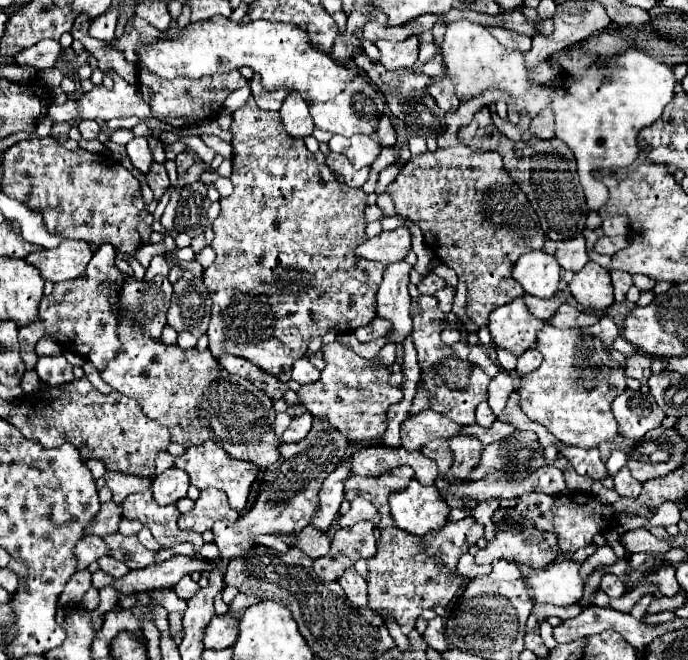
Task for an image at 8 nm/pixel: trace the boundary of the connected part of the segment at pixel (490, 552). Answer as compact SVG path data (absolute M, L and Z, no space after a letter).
M523 523L519 527L499 527L495 539L475 555L475 561L493 563L497 559L507 559L517 565L539 569L553 563L557 553L559 545L555 533L541 533L529 523Z

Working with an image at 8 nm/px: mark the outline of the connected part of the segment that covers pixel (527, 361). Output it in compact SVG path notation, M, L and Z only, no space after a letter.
M529 349L517 359L517 369L515 371L517 371L517 375L525 375L525 373L535 371L539 365L541 365L541 353L537 349Z

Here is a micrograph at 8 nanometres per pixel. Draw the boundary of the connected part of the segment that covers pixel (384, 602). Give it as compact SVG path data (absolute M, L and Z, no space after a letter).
M381 517L379 527L379 549L375 557L367 559L369 605L375 611L387 609L395 617L401 631L407 635L415 627L421 611L433 609L437 605L447 607L463 587L465 577L459 577L455 567L459 557L467 553L467 549L475 545L479 537L483 537L483 525L479 525L473 517L465 517L461 521L449 521L449 529L423 537L401 531L399 527L395 527L391 517Z

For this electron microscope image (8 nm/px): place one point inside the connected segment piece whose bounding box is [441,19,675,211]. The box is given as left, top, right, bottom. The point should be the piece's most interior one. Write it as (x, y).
(599, 112)

